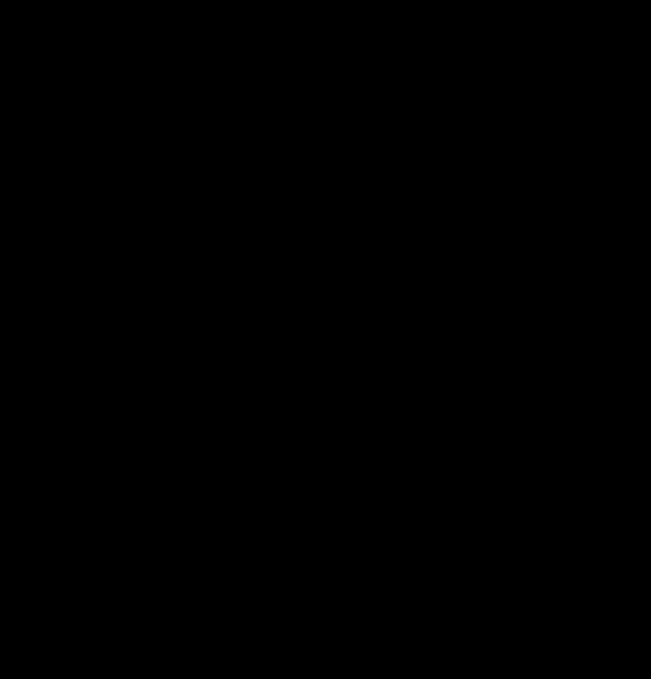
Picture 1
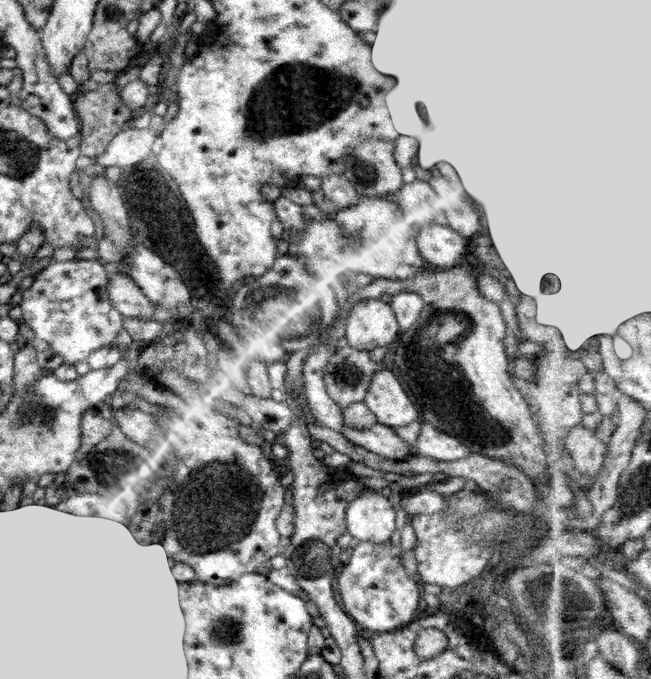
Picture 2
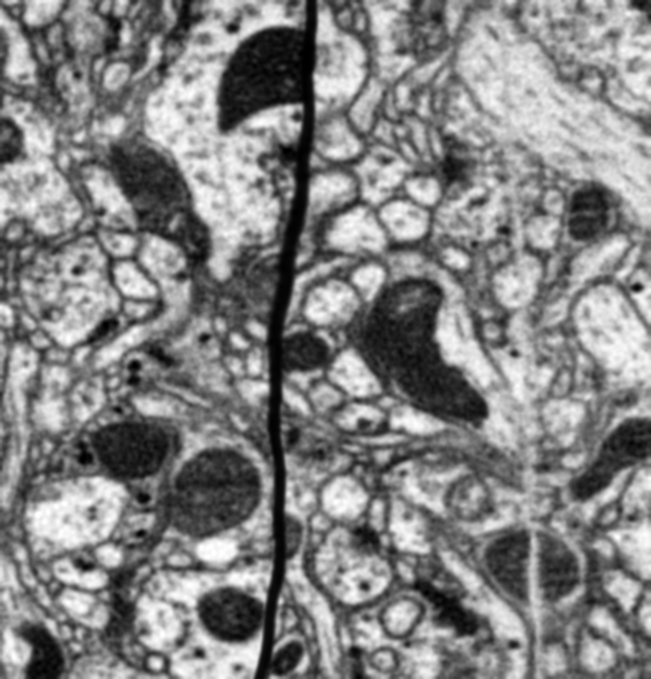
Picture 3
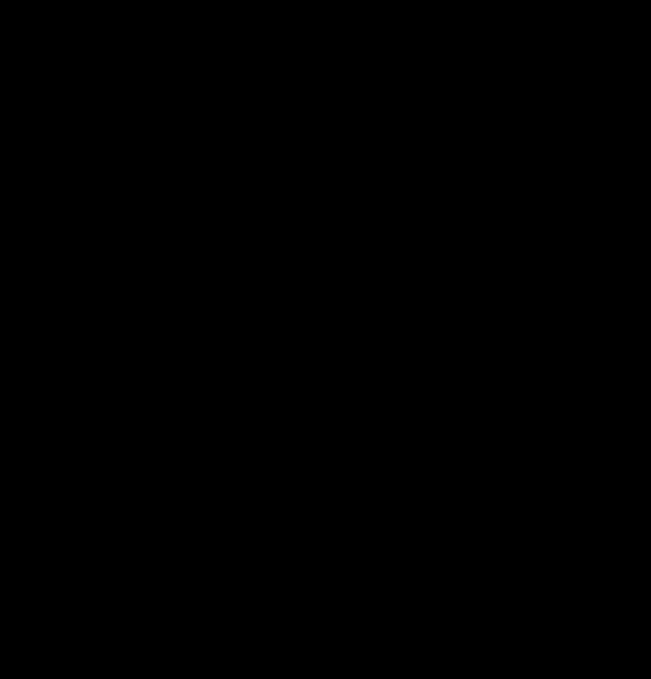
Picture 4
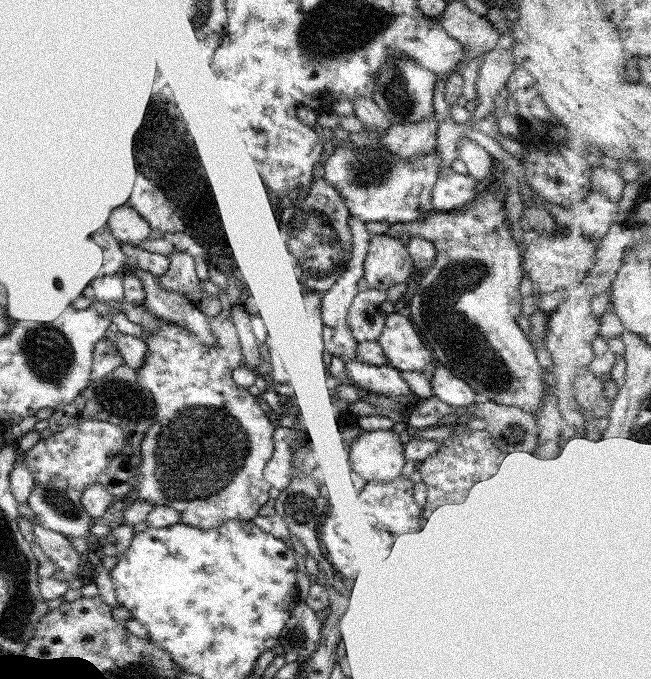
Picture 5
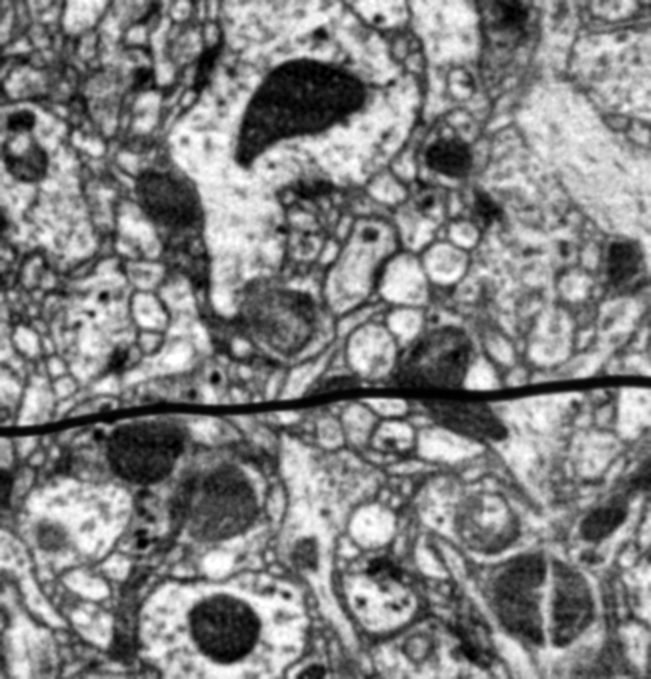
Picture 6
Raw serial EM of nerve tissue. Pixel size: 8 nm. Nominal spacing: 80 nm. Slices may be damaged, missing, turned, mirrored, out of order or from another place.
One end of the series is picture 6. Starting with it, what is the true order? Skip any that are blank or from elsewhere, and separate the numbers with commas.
6, 3, 2, 5

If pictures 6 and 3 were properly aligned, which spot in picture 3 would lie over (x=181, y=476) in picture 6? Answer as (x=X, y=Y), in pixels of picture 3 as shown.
(x=178, y=467)

